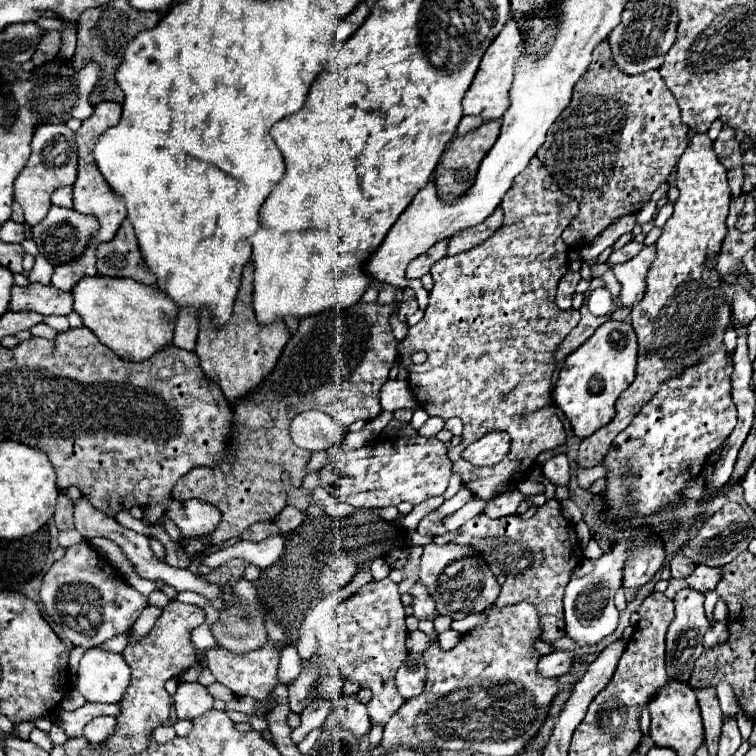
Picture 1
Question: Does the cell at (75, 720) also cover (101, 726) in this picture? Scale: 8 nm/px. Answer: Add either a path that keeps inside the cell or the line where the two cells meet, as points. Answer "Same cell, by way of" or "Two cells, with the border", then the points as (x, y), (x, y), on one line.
Two cells, with the border (83, 735), (84, 727), (86, 726), (86, 723), (88, 723), (88, 721), (91, 721), (96, 717), (103, 717)

